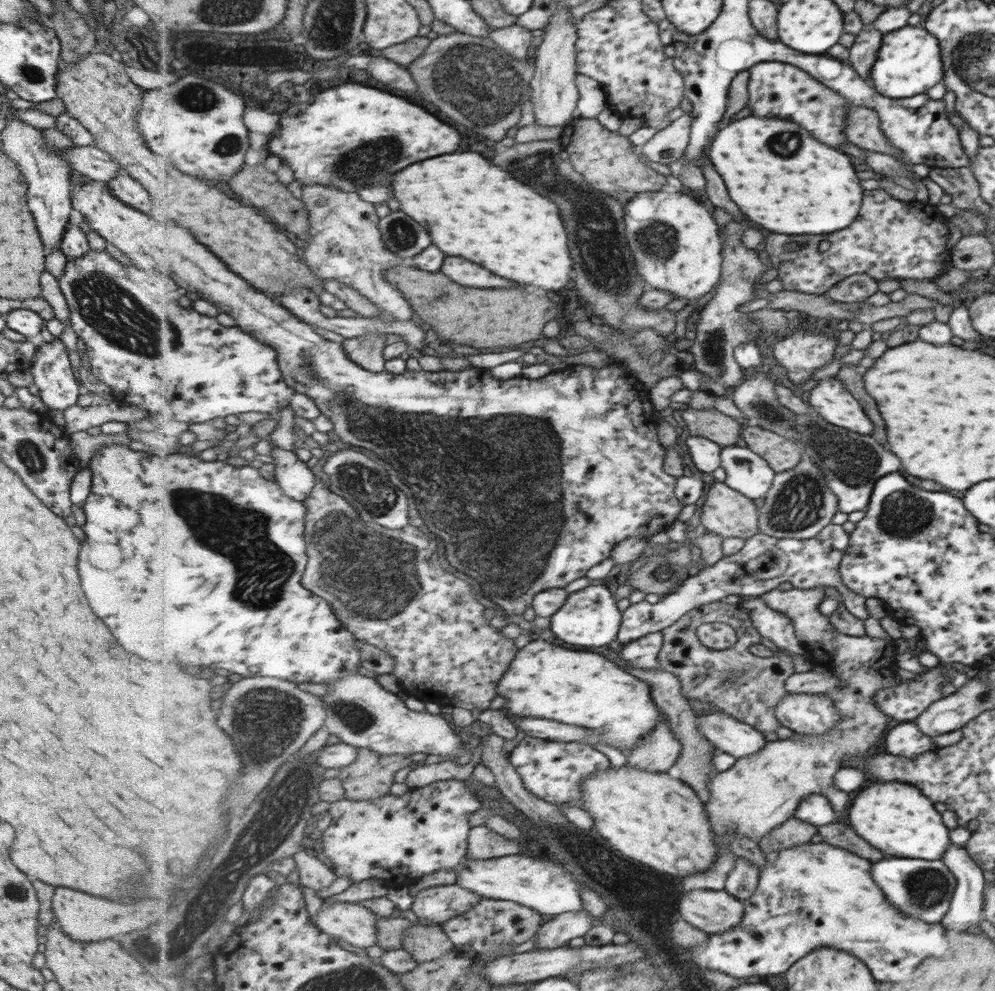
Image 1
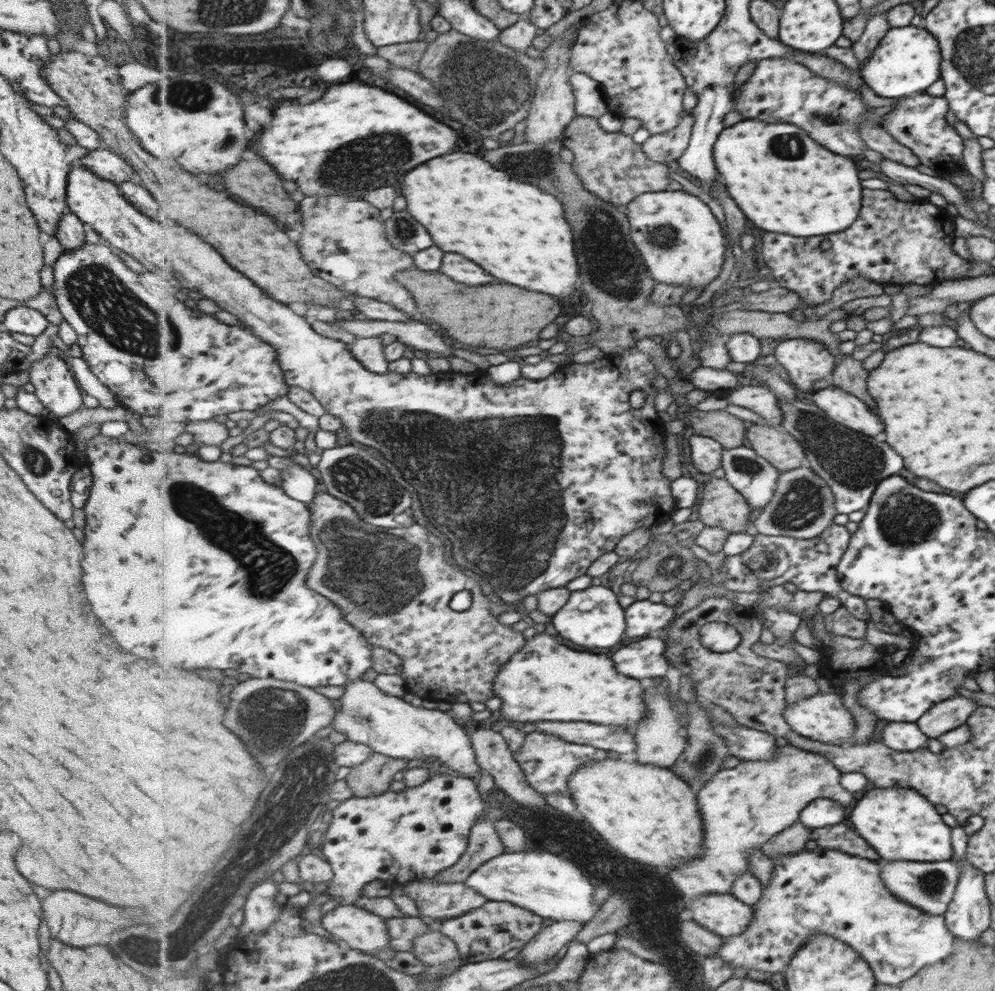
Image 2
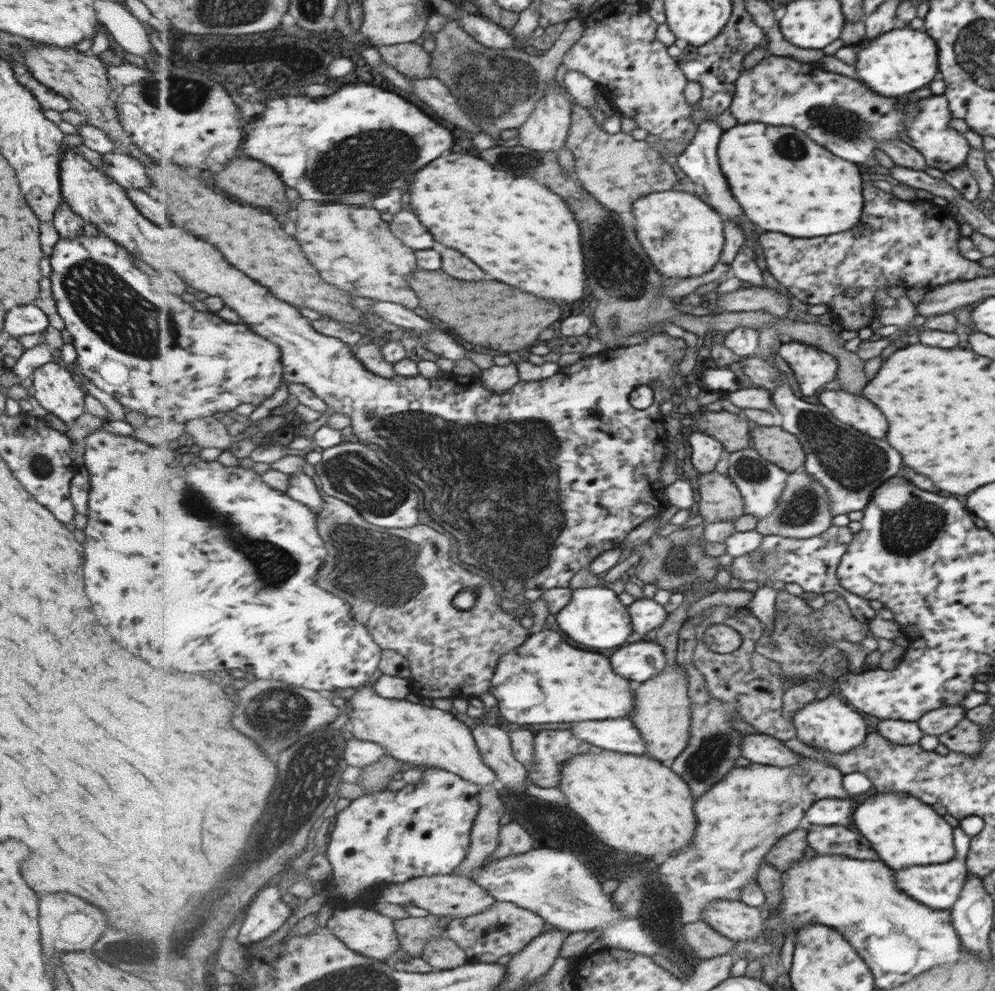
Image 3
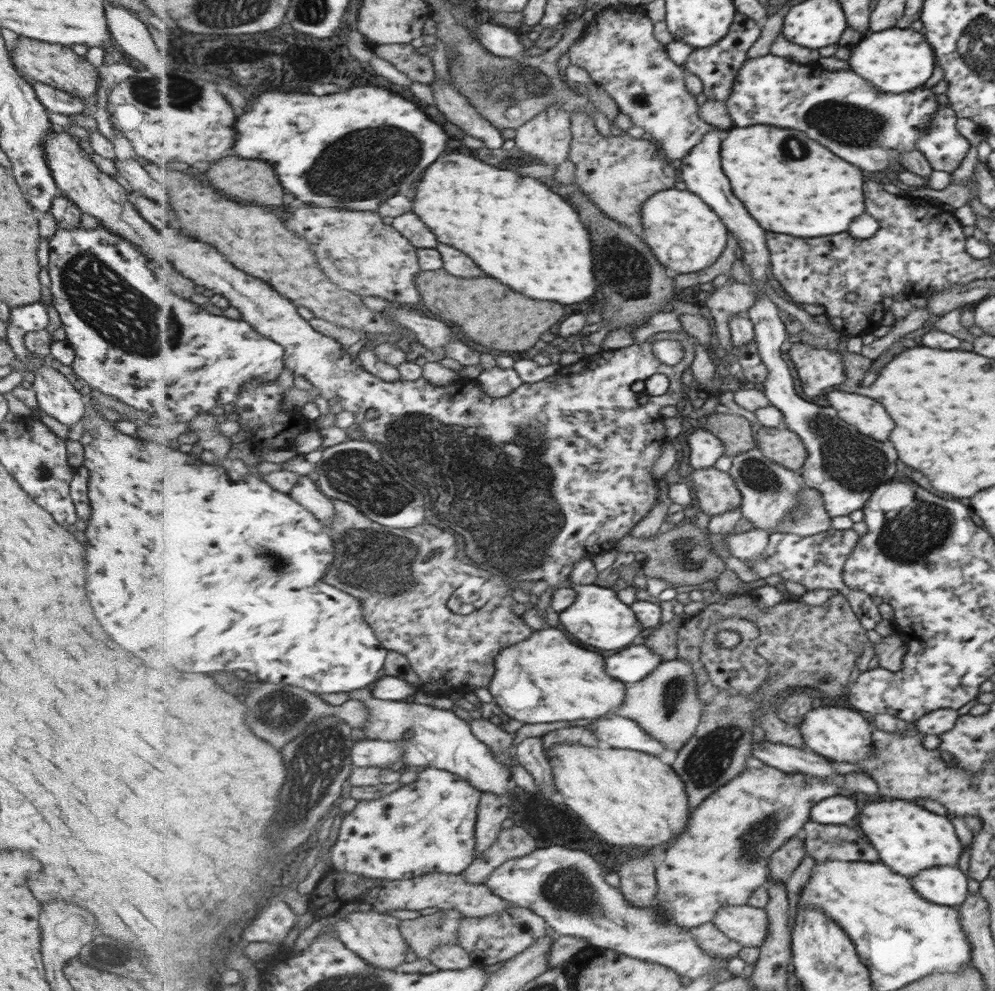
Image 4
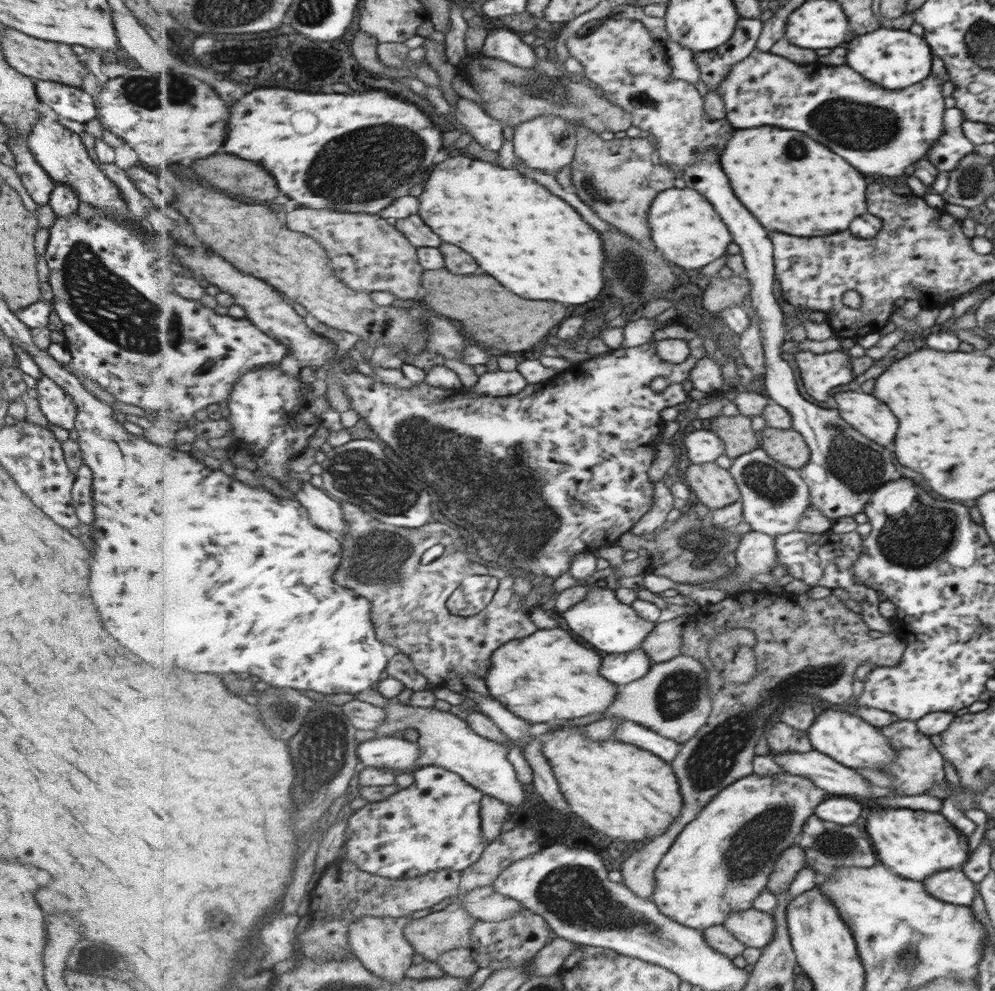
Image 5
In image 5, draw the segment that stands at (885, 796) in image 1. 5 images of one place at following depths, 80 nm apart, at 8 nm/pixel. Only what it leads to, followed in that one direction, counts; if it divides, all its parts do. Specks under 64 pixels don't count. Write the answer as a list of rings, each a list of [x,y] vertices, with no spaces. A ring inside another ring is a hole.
[[[871,808],[865,816],[865,830],[879,850],[881,864],[900,877],[920,881],[937,871],[960,869],[968,854],[965,835],[959,833],[941,814],[907,808]]]

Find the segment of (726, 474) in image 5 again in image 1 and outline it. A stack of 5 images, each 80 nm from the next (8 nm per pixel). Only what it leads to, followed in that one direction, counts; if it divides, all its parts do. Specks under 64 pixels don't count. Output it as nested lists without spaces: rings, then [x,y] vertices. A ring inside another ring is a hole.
[[[714,481],[707,488],[700,516],[708,532],[716,532],[725,539],[750,539],[760,530],[760,509],[752,498],[731,488],[724,481]]]

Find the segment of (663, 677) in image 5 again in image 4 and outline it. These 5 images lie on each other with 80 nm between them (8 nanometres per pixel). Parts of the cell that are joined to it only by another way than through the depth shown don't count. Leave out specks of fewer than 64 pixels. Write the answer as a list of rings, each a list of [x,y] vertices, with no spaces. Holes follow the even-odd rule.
[[[679,658],[671,661],[665,661],[661,663],[661,666],[655,670],[655,672],[652,672],[647,678],[644,678],[643,680],[640,680],[639,682],[635,683],[629,683],[627,687],[627,692],[626,692],[626,699],[624,702],[624,705],[617,710],[617,712],[611,712],[608,716],[601,716],[601,718],[585,718],[585,720],[572,720],[569,723],[570,727],[577,727],[577,726],[587,726],[590,725],[591,723],[595,722],[598,719],[602,719],[605,717],[614,717],[616,715],[628,718],[631,720],[634,720],[635,722],[638,722],[645,730],[648,731],[648,733],[653,737],[659,740],[659,742],[664,742],[664,745],[666,748],[669,750],[675,750],[675,751],[680,751],[688,742],[689,739],[698,731],[698,726],[699,723],[702,722],[702,716],[703,716],[703,711],[705,711],[705,704],[703,704],[702,697],[701,697],[701,692],[698,691],[698,675],[697,672],[694,672],[694,667],[693,664],[690,664],[689,661],[681,660]]]

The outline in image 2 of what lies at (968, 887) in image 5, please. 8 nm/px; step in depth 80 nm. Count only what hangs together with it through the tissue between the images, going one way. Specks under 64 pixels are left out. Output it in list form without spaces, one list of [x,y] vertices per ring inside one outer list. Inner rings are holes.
[[[962,826],[951,828],[955,832],[955,848],[953,848],[953,858],[937,862],[885,862],[881,870],[881,879],[895,897],[906,901],[907,904],[914,905],[915,908],[922,909],[922,912],[930,913],[931,916],[943,914],[950,904],[957,888],[959,872],[959,860],[963,860],[967,849],[968,837],[964,833]]]

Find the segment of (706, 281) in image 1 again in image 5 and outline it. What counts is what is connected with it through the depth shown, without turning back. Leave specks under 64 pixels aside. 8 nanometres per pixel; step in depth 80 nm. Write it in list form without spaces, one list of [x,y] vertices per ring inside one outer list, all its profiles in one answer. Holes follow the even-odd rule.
[[[670,188],[660,192],[650,204],[651,243],[667,258],[675,270],[692,273],[714,263],[727,252],[734,236],[717,209],[694,188]]]

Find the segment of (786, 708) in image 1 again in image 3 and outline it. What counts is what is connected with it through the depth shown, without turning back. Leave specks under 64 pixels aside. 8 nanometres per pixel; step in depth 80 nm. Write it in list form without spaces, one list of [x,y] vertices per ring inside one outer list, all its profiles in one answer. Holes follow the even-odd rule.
[[[829,694],[823,699],[815,699],[801,710],[793,713],[791,719],[798,729],[798,740],[809,746],[816,746],[830,753],[844,753],[858,747],[867,737],[863,718],[857,710],[843,700]]]

